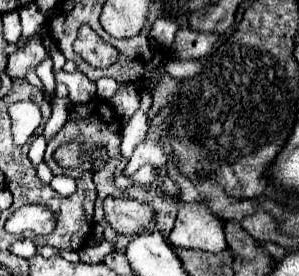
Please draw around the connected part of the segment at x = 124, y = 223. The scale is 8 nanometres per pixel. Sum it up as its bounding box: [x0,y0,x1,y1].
[105,200,153,234]

